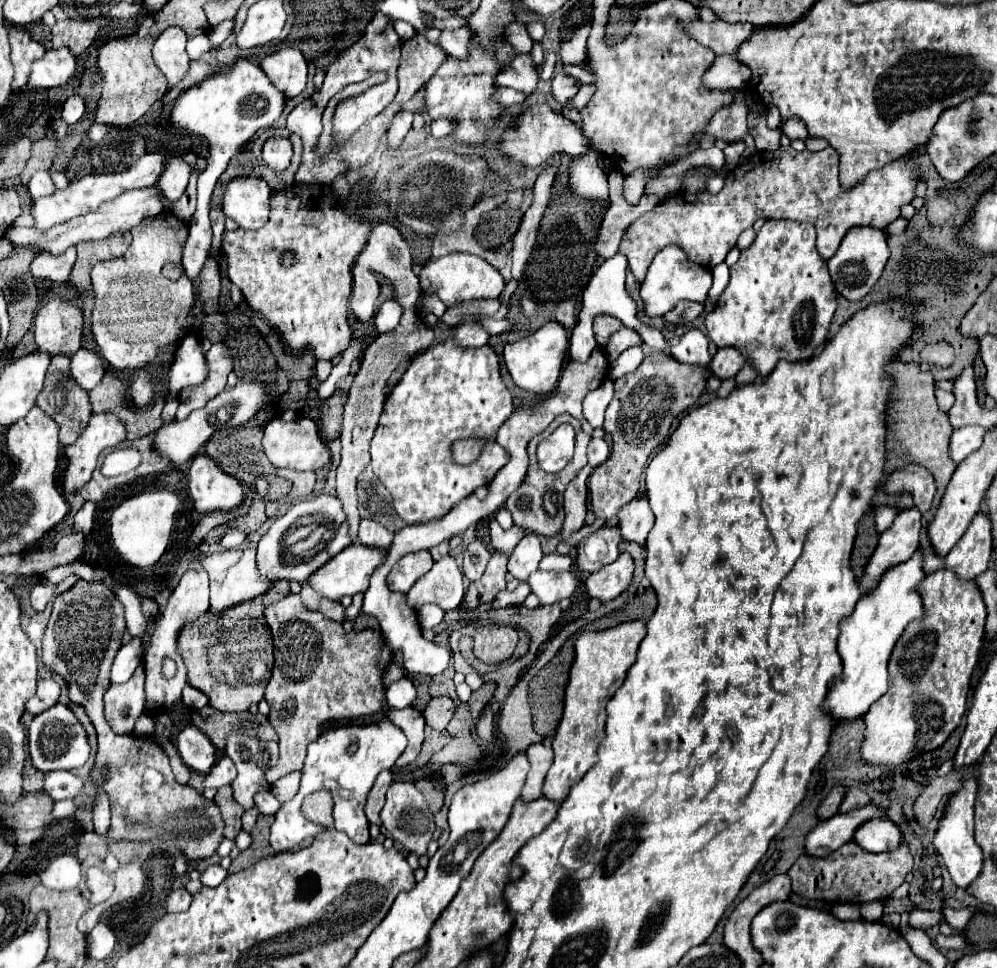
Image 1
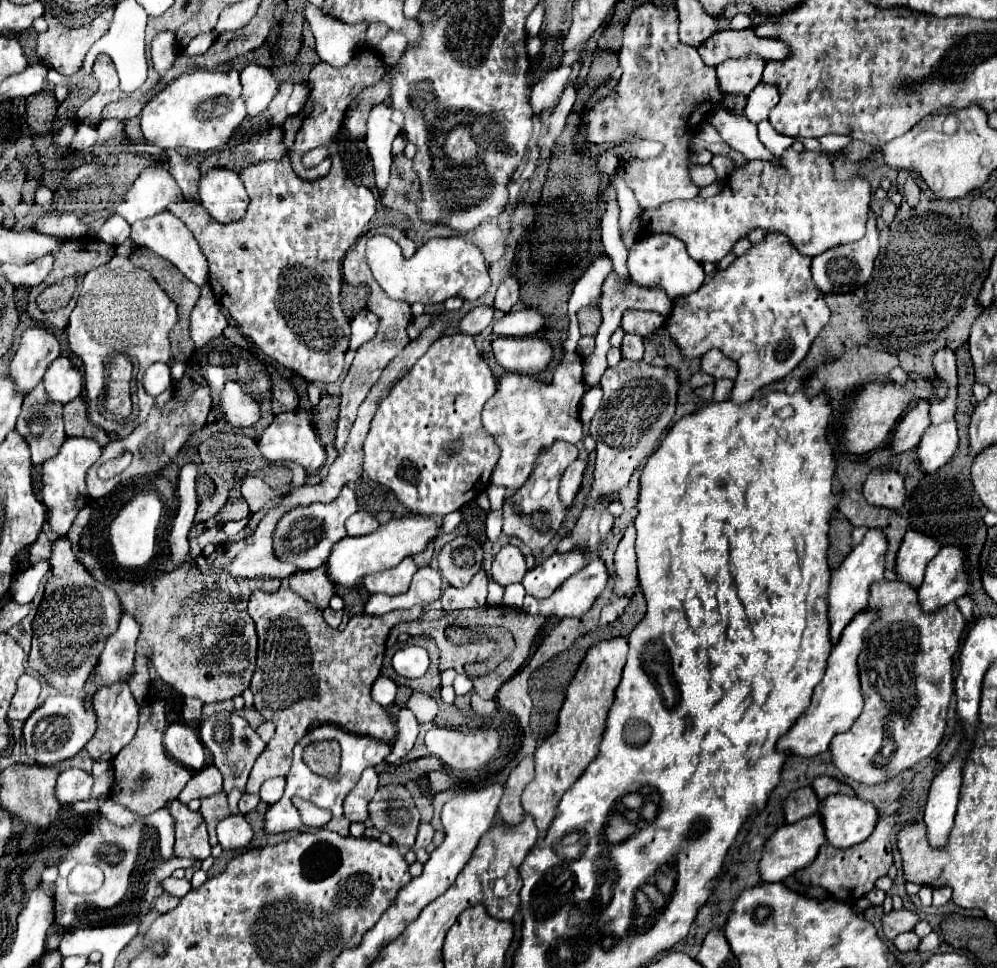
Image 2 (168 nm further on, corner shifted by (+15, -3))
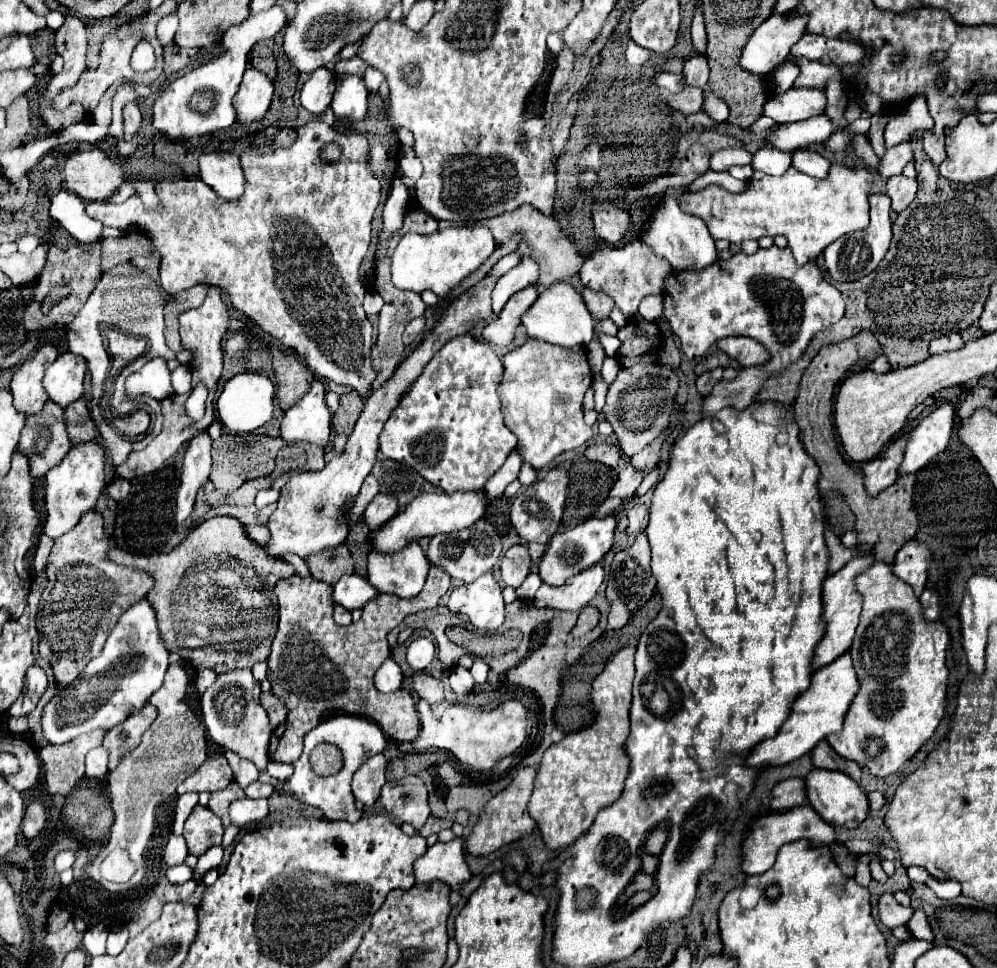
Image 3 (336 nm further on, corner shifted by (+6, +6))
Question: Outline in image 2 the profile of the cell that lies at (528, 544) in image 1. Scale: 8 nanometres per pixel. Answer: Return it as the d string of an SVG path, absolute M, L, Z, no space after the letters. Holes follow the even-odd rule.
M504 546L492 562L492 580L500 586L510 586L514 582L522 582L526 574L526 558L518 546Z

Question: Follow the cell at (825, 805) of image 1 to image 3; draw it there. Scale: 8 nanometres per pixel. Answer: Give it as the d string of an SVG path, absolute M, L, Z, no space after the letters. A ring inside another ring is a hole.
M799 777L779 781L771 791L773 809L791 809L805 803L805 783Z

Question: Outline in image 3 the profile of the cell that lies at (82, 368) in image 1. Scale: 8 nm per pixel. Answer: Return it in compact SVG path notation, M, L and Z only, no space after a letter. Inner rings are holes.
M59 353L57 359L47 367L43 377L43 387L53 403L59 407L67 407L69 403L77 401L83 395L83 381L85 381L85 359L77 357L75 353Z

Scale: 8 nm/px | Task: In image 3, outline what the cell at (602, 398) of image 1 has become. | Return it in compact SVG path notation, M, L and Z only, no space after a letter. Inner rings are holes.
M605 357L605 361L603 361L603 369L601 369L601 375L603 375L603 379L607 381L607 383L611 383L615 377L617 377L617 373L619 373L619 361L615 359L615 357Z

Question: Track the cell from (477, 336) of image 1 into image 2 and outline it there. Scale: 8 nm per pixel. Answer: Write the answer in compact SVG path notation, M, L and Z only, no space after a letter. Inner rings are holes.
M476 306L470 310L464 318L458 320L456 328L460 334L478 336L482 330L486 330L492 324L492 308L490 306Z

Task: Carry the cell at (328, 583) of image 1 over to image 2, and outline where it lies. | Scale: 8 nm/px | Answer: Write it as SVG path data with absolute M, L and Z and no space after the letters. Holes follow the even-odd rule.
M404 516L404 518L392 518L388 524L380 526L376 532L358 536L358 538L342 538L334 544L328 560L326 560L326 576L334 586L342 588L354 588L362 582L364 576L376 574L386 568L394 568L404 558L414 556L422 552L428 542L436 536L436 522L434 518L420 518L420 516Z

